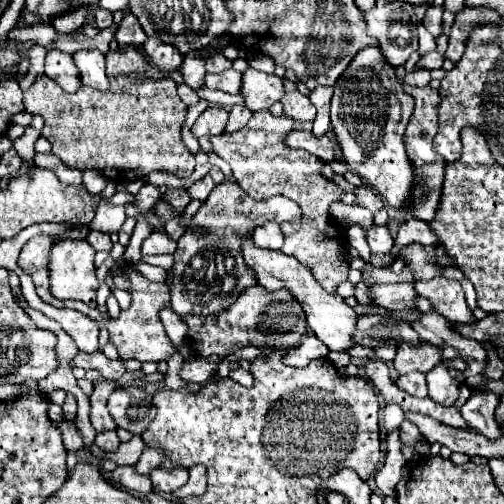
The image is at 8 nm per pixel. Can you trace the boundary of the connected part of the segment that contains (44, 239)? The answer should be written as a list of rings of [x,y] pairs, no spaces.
[[[40,234],[40,236],[30,238],[20,250],[18,266],[32,278],[32,282],[36,286],[36,294],[46,304],[52,304],[56,308],[72,308],[72,310],[78,310],[78,312],[102,322],[104,316],[96,308],[90,308],[86,304],[76,304],[74,300],[56,300],[50,294],[50,290],[48,290],[48,268],[46,266],[48,266],[48,254],[50,254],[52,244],[56,244],[56,240],[48,234]]]

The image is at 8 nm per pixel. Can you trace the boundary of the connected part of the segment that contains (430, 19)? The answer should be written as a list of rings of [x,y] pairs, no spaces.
[[[431,6],[423,19],[423,26],[434,36],[442,34],[442,14],[443,7]]]

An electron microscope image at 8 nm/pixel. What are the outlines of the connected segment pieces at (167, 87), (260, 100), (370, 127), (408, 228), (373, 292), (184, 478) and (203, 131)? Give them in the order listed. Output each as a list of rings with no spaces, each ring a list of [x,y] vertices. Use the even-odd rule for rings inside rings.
[[[140,48],[110,50],[106,54],[110,88],[106,92],[78,88],[74,94],[68,94],[48,76],[38,76],[32,86],[24,90],[24,108],[44,118],[42,136],[52,144],[52,154],[70,168],[98,170],[114,182],[144,178],[152,170],[188,178],[196,165],[194,156],[180,140],[188,106],[180,102],[177,84],[172,78],[146,78],[146,68],[148,62],[140,54]],[[132,72],[136,72],[134,82],[130,80]],[[138,88],[148,88],[148,92],[138,94]],[[166,100],[178,100],[178,104],[166,104]]]
[[[248,68],[242,74],[240,94],[244,96],[244,106],[250,112],[270,108],[274,102],[280,102],[282,96],[284,96],[282,78],[278,78],[274,74],[254,70],[254,68]]]
[[[364,48],[334,84],[332,132],[346,162],[362,180],[370,184],[390,206],[408,212],[414,190],[414,166],[404,148],[404,130],[412,116],[414,102],[396,82],[394,66],[382,60],[378,48]]]
[[[410,218],[406,220],[400,230],[398,230],[398,236],[394,238],[394,246],[390,250],[390,254],[396,258],[398,252],[404,248],[404,246],[410,246],[410,244],[422,244],[422,246],[434,246],[438,240],[434,236],[434,232],[428,228],[426,222],[422,220],[416,220],[416,218]]]
[[[376,284],[370,286],[370,302],[386,310],[406,310],[414,306],[416,290],[412,284]]]
[[[158,468],[150,474],[154,488],[160,488],[164,492],[172,492],[182,488],[188,482],[188,470],[182,468]]]
[[[208,106],[208,108],[198,116],[198,120],[194,122],[192,134],[194,134],[196,138],[222,134],[226,122],[228,122],[228,112],[226,112],[224,108],[220,108],[220,106]]]

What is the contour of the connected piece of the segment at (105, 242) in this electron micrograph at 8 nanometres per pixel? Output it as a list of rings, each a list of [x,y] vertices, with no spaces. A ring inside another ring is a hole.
[[[89,230],[87,236],[87,242],[96,250],[96,251],[106,251],[109,252],[113,243],[110,239],[109,234],[104,234],[102,232],[96,232]]]

